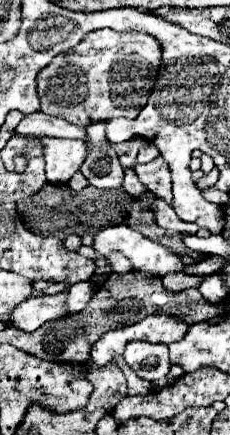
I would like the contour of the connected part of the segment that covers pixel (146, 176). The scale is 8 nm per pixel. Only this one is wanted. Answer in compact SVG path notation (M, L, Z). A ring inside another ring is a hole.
M162 155L152 160L149 165L137 165L133 171L149 193L165 201L167 205L173 203L171 171Z

